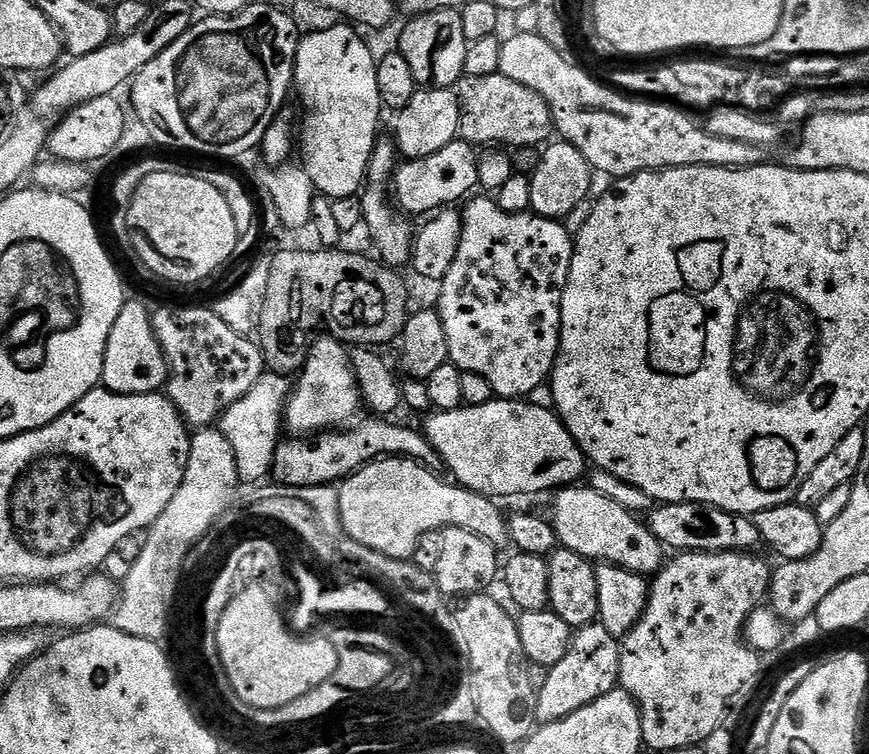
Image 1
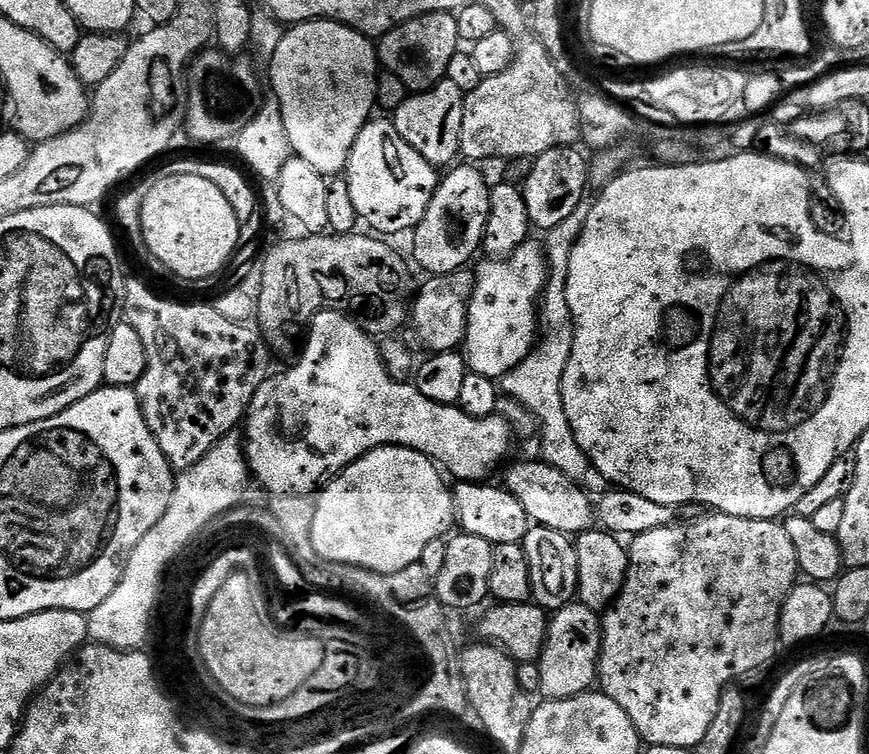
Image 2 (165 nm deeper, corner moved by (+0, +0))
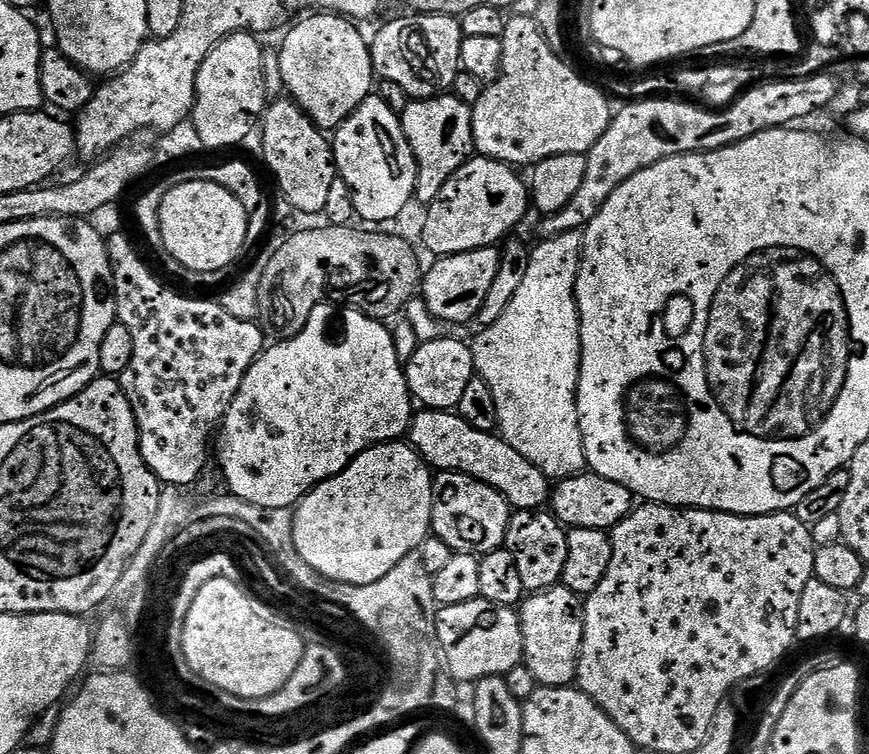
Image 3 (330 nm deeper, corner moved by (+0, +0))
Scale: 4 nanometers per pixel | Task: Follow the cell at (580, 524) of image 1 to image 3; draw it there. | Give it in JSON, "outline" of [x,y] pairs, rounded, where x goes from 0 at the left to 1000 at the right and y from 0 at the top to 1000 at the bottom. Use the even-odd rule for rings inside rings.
{"outline":[[[483,544],[474,553],[468,582],[494,621],[503,627],[530,626],[567,647],[590,675],[621,676],[632,667],[633,638],[619,618],[605,613],[571,573],[545,570],[520,544]]]}

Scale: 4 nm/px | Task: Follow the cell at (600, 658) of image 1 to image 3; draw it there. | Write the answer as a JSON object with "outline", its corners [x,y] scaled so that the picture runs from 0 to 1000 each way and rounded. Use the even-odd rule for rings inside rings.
{"outline":[[[641,777],[609,789],[597,802],[598,829],[603,842],[602,881],[614,894],[618,908],[652,912],[664,901],[667,863],[672,845],[673,797],[654,780]]]}

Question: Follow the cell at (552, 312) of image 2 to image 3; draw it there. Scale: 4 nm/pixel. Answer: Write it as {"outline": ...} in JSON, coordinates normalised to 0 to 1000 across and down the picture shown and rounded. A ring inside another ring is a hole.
{"outline":[[[671,306],[632,313],[608,336],[605,369],[601,385],[587,395],[587,406],[573,427],[554,434],[548,452],[542,452],[548,499],[564,512],[573,537],[574,577],[605,613],[619,618],[632,638],[654,637],[677,621],[665,560],[663,519],[667,505],[667,412],[663,399],[663,375],[667,362],[667,338],[672,330]]]}

